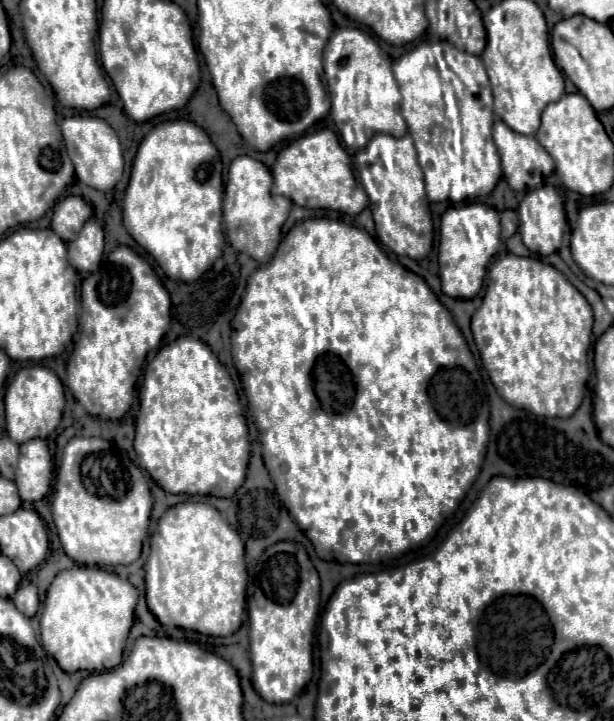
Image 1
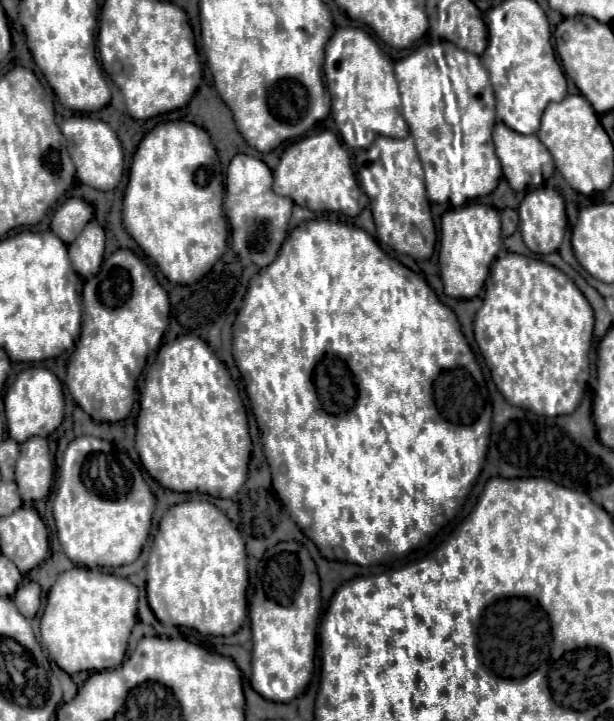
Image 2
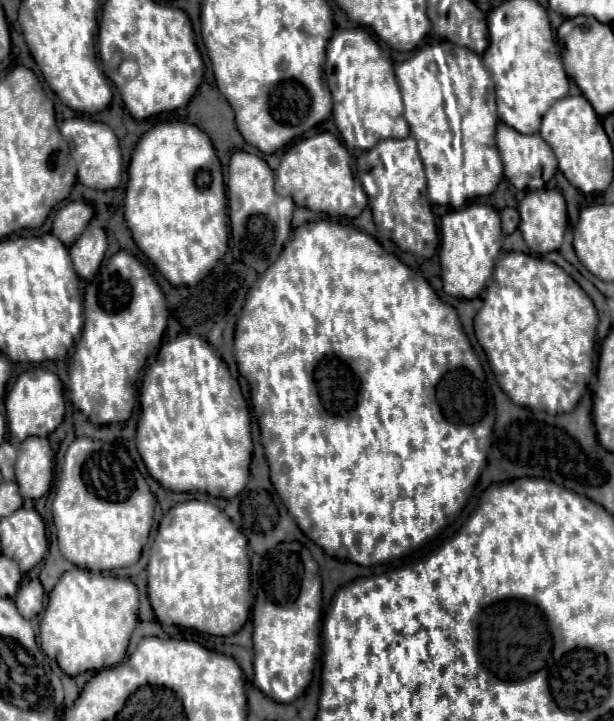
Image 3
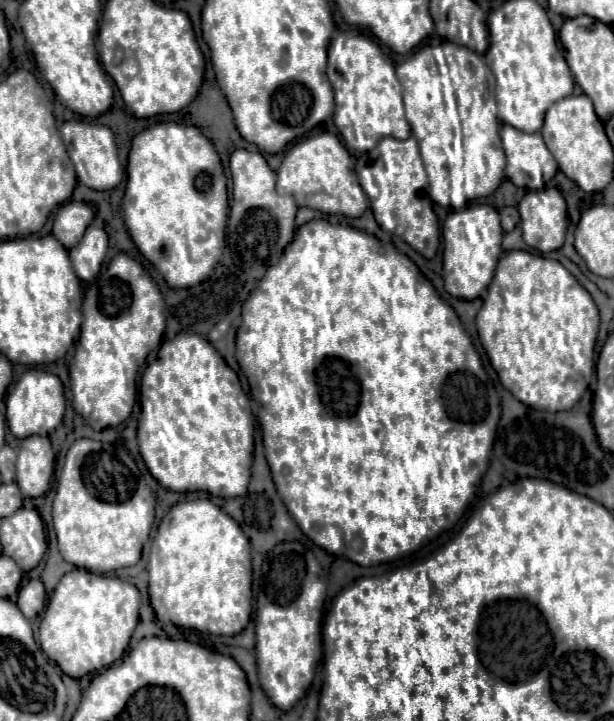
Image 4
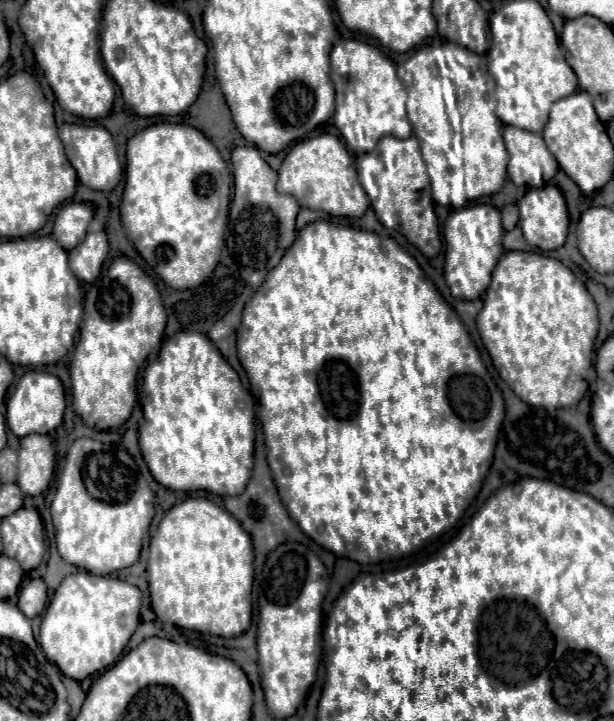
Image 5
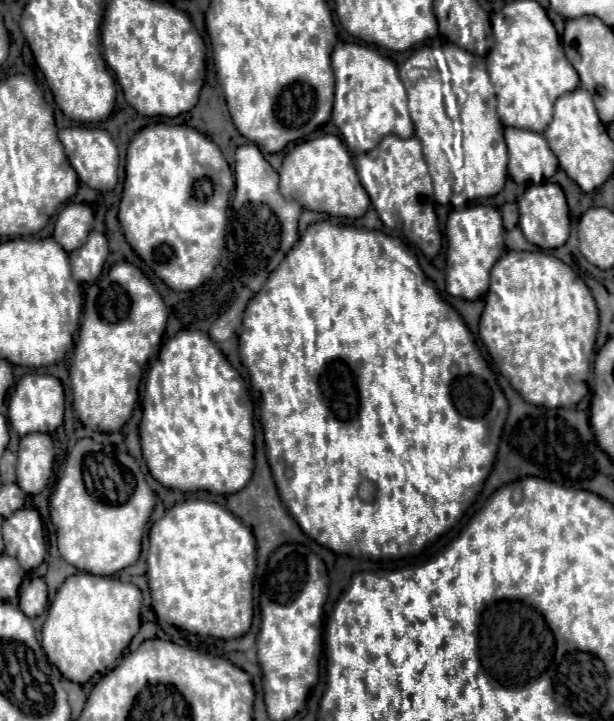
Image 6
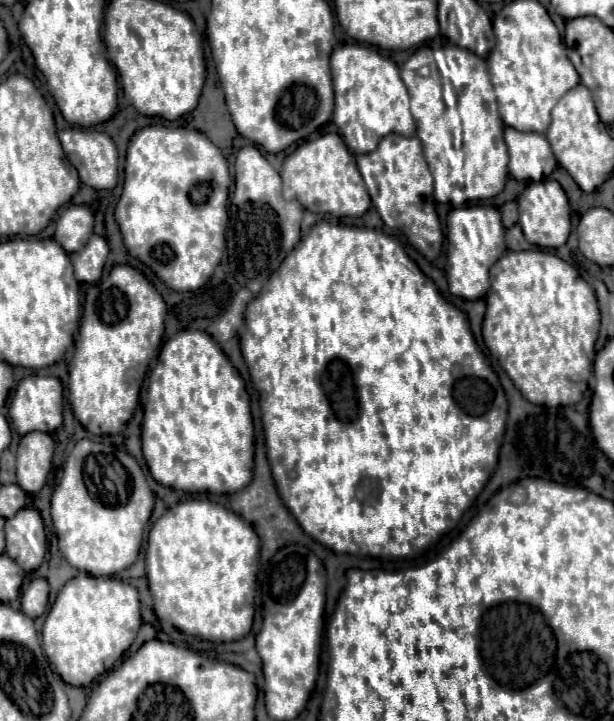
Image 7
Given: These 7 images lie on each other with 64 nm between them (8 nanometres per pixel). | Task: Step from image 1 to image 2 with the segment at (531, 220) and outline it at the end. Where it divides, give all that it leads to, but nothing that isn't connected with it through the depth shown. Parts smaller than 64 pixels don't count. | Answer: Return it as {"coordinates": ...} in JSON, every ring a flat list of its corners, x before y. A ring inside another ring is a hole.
{"coordinates":[[540,186,524,196,518,208,524,244,534,254,552,254,560,248,566,230,564,198,550,186]]}

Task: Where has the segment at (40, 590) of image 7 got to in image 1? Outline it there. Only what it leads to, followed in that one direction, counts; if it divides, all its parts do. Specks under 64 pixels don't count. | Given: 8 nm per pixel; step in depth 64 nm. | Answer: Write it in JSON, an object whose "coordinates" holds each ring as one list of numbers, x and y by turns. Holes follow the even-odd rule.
{"coordinates":[[32,582,22,584,22,586,16,590,12,602,14,602,14,606,16,606,26,618,32,618,32,616,36,614,36,610,38,610,38,604,40,604,36,586,34,586]]}

